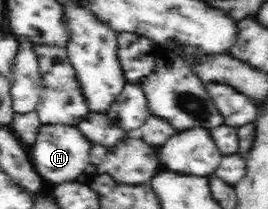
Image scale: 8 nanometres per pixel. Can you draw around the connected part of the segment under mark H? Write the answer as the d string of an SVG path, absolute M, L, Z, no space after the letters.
M42 124L37 139L29 147L28 154L35 171L43 179L53 183L65 183L65 181L73 181L85 171L85 167L89 165L89 149L91 143L77 127L67 124Z

